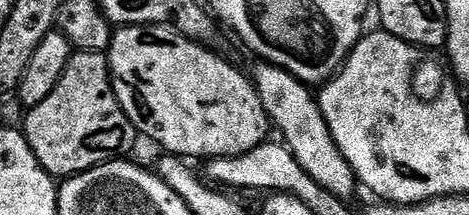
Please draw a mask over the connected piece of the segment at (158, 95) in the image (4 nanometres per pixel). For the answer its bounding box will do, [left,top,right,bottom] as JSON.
[105,26,269,160]

